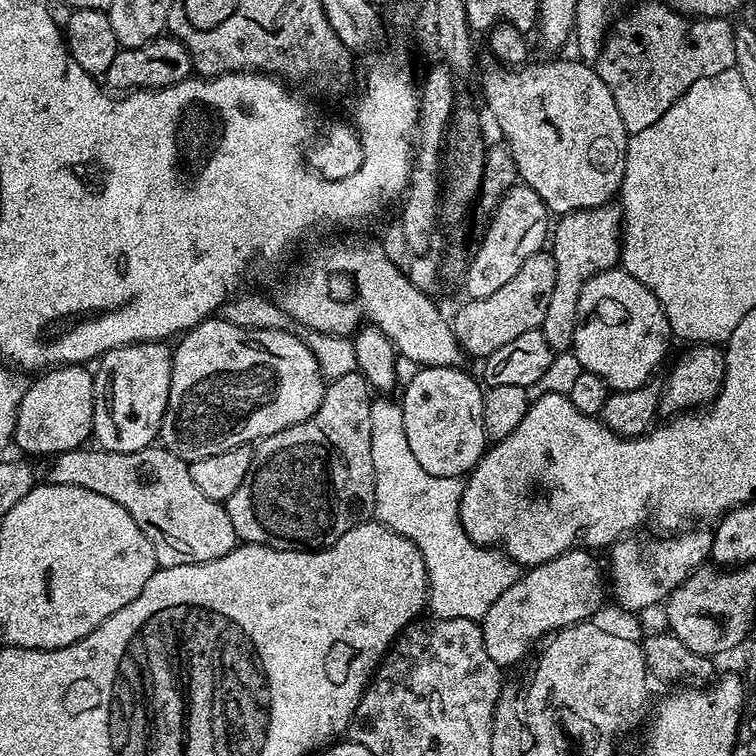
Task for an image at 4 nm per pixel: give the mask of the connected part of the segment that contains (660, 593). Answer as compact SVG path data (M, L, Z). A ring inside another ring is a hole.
M696 526L693 532L688 532L689 530L681 530L675 534L665 535L664 540L632 540L636 538L621 538L616 541L615 544L611 545L610 551L607 553L608 556L608 568L612 571L612 580L610 576L610 592L616 595L616 600L621 604L622 607L625 608L628 612L633 612L633 614L639 613L641 609L649 607L652 604L660 604L661 601L667 597L668 593L672 591L672 589L676 588L686 577L688 577L692 572L696 571L697 568L701 567L709 559L711 550L712 550L712 532L706 530L703 532L703 527Z

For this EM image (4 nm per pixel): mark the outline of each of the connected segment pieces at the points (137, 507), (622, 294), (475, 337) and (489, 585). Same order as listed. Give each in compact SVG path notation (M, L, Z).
M85 446L72 452L59 452L51 457L49 464L52 465L48 468L47 483L82 486L86 490L94 490L94 494L110 498L110 502L118 502L118 506L122 506L122 510L138 522L138 530L146 534L150 546L154 546L156 563L160 568L205 564L230 554L238 547L234 522L230 522L227 507L219 500L206 498L206 494L194 486L194 478L190 478L189 461L178 458L163 446L149 446L137 452L105 452L96 446Z
M623 267L611 268L584 281L576 299L576 325L570 352L576 355L583 371L598 374L611 391L634 390L653 379L652 371L663 362L668 340L672 339L658 298Z
M541 250L530 254L526 262L504 285L486 298L477 300L465 299L464 305L451 317L450 323L456 341L469 357L486 358L498 350L498 346L506 346L506 342L514 342L521 334L535 332L546 318L546 306L550 306L550 293L554 291L554 258L551 251Z
M392 398L373 399L370 406L370 458L374 462L375 519L418 546L428 575L427 607L430 612L432 608L433 617L442 620L466 618L479 622L484 619L486 610L490 610L490 606L498 602L498 597L506 594L506 590L510 590L510 586L514 586L514 582L520 579L521 565L511 560L499 547L478 545L464 533L464 527L460 524L460 499L464 480L459 476L442 478L426 474L426 470L418 466L418 458L410 454L410 446L406 442L406 428L402 422L399 403L395 399L388 399Z

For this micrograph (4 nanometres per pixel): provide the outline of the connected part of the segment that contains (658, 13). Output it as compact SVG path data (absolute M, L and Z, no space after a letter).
M667 3L636 4L625 16L617 15L609 27L594 67L614 94L622 124L628 132L646 130L666 112L699 78L710 78L736 66L735 27L729 19L718 16L689 18L675 12Z

